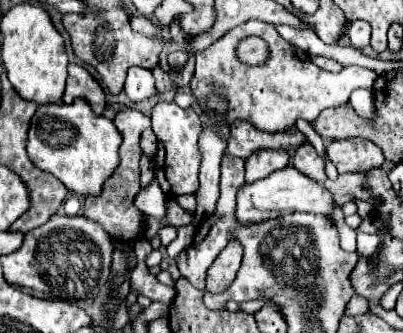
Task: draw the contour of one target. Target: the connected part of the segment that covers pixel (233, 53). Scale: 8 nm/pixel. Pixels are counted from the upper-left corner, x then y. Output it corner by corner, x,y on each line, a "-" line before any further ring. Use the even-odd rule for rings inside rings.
249,20
245,22
243,26
237,26
233,30
229,30
225,36
221,36
217,42
213,42
211,46
207,46
205,50
199,50
197,52
197,66
195,66
195,76
191,80
191,92
203,100
207,94
223,94
227,96
229,100
229,114
227,116
217,116
215,112
207,110
205,112
213,118
217,118
219,122
233,122
237,118
241,120
249,120
253,122
259,130
267,130
267,132
283,132
287,130
289,126
293,126
297,122
297,118
303,118
307,122
313,122
325,108
333,108
333,106
339,106
339,104
345,104
349,100
349,94
357,88
367,88
371,90
373,88
373,82
375,82
377,74
373,70
367,70
367,68
359,68
359,66
347,66
343,68
341,72
337,74
331,74
331,72
325,72
321,68
317,68
315,64
311,64
309,56
307,54
297,54
297,50
285,42
273,24
265,24
265,22
257,22
257,20
-
247,36
259,36
267,42
267,48
269,48
269,58
265,64
261,66
247,66
243,62
239,62
237,58
237,44
247,38

